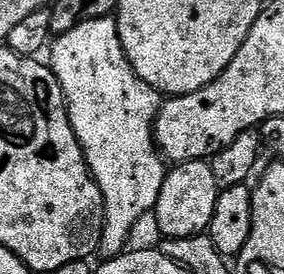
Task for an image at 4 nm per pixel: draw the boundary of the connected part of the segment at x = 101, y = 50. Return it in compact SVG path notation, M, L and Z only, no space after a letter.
M117 17L97 18L96 20L88 20L87 22L76 24L76 28L57 35L57 37L53 39L52 45L48 50L48 55L49 54L48 65L58 78L62 94L66 98L66 111L68 112L68 120L72 124L72 132L76 132L76 140L84 152L90 174L96 180L96 184L100 188L102 199L104 200L104 212L106 215L104 216L104 224L102 225L101 253L103 255L106 253L106 256L117 256L127 249L126 241L129 240L130 233L137 228L138 221L140 221L145 214L147 217L147 215L153 211L154 205L160 200L160 188L164 188L164 180L168 173L168 166L158 149L157 142L154 141L154 121L158 119L158 109L162 107L164 101L163 95L159 93L159 91L153 90L153 88L130 67L130 62L126 59L124 48L120 44Z

